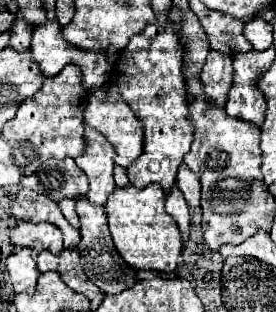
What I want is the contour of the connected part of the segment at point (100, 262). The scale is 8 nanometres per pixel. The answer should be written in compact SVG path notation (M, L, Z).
M76 197L78 199L78 217L80 217L80 233L82 233L82 245L78 247L78 253L82 257L82 269L86 271L86 275L94 281L94 285L98 285L106 295L116 295L132 285L136 285L140 279L136 275L136 271L120 257L120 253L116 251L110 231L108 231L108 221L106 221L106 213L104 207L92 205L86 197Z

